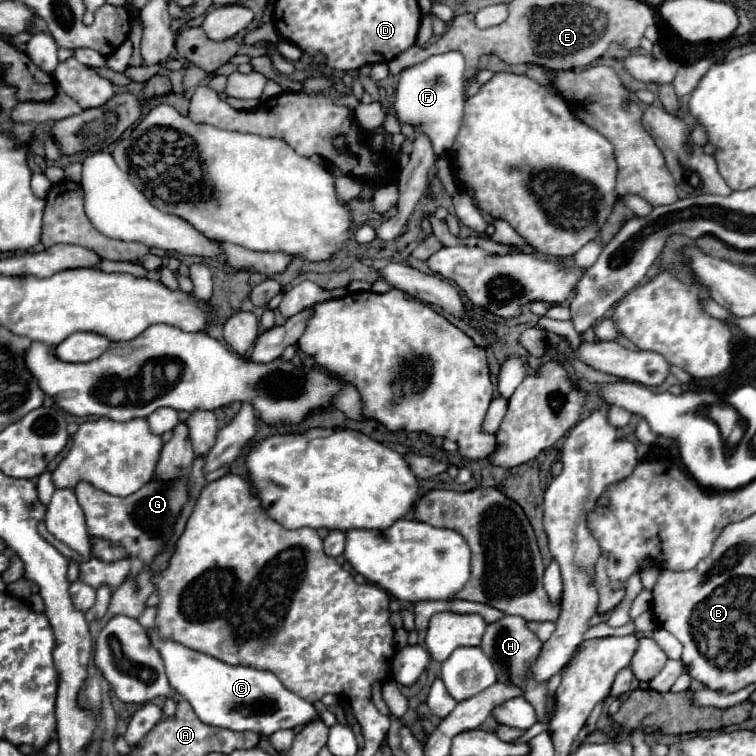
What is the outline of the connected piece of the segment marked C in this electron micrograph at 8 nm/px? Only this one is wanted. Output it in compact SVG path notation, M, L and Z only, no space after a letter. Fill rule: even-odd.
M150 630L152 644L160 650L170 686L184 696L198 718L210 726L220 726L228 730L252 730L256 734L274 734L280 728L306 726L318 718L314 704L296 696L280 684L280 680L266 670L256 670L250 666L230 666L212 656L190 650L182 644L164 642L154 630Z

